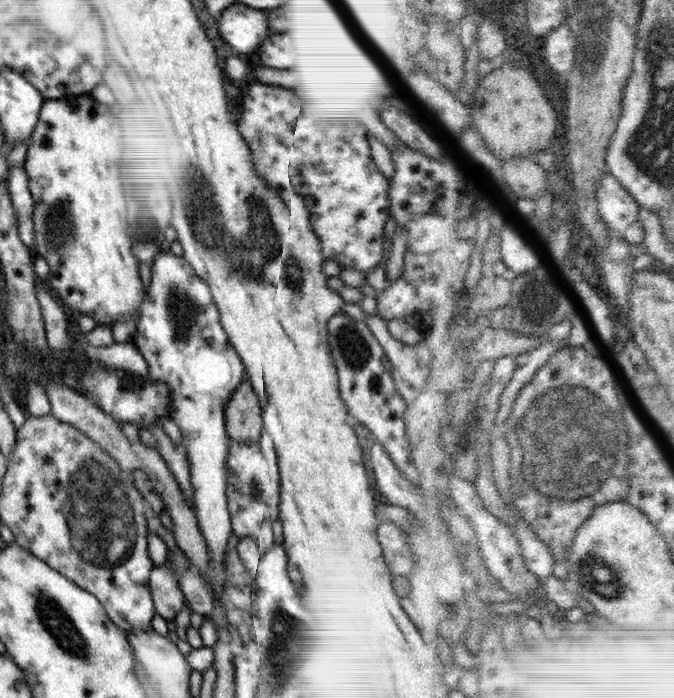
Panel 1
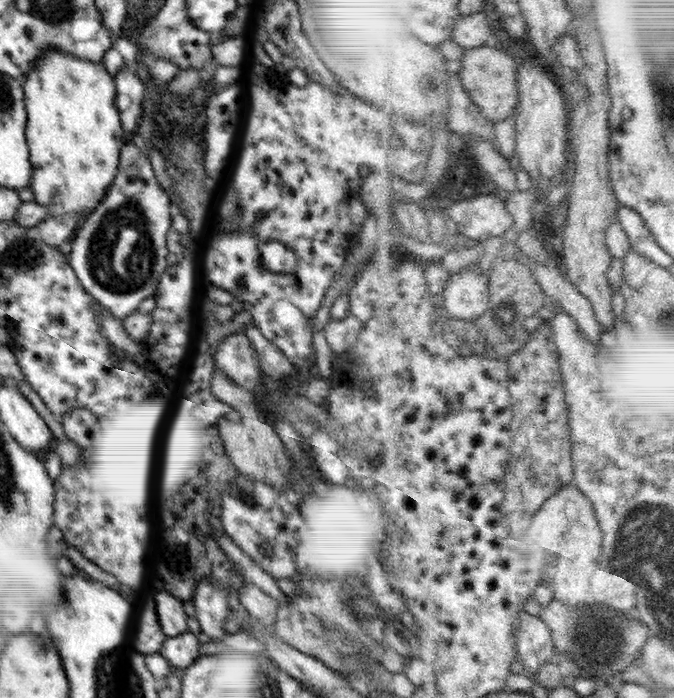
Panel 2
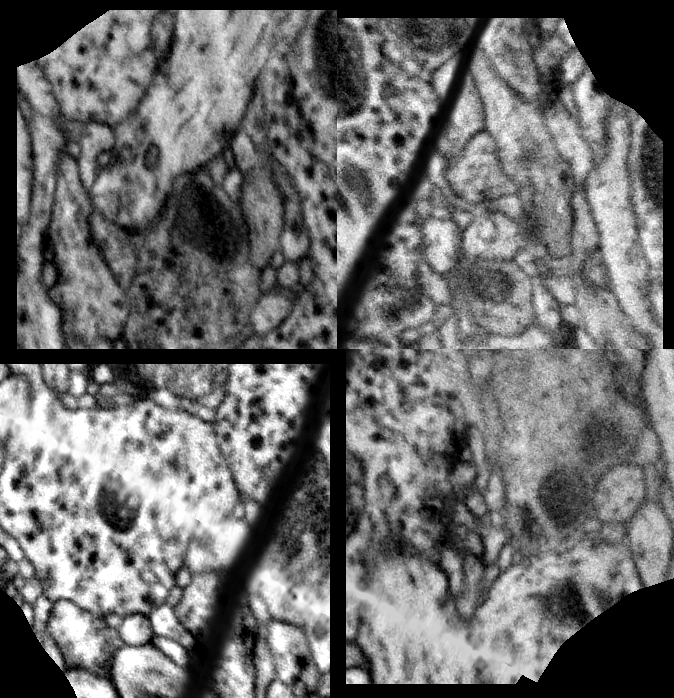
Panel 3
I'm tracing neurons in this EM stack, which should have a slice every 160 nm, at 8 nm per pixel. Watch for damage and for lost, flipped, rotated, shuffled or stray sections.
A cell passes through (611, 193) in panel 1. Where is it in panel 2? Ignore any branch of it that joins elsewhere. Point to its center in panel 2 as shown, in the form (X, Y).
(643, 238)

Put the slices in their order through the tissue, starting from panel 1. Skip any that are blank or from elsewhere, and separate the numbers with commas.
1, 2, 3

